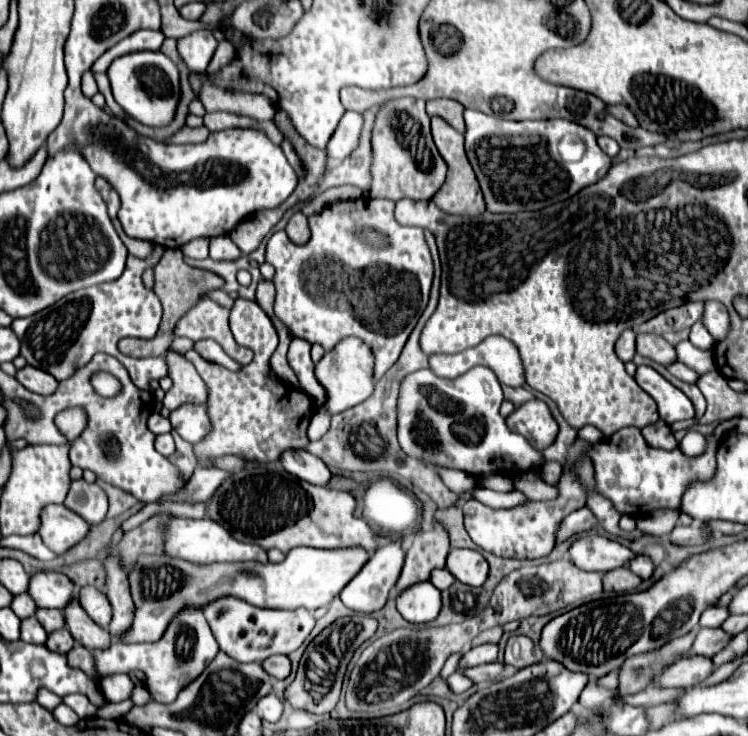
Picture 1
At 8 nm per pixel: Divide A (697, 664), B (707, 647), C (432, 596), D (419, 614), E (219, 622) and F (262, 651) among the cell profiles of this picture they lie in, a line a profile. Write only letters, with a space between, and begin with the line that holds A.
A
B
C D
E F

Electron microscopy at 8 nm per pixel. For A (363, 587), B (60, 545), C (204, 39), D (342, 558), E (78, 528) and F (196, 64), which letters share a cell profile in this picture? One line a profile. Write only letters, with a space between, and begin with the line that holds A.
A
B E
C F
D

